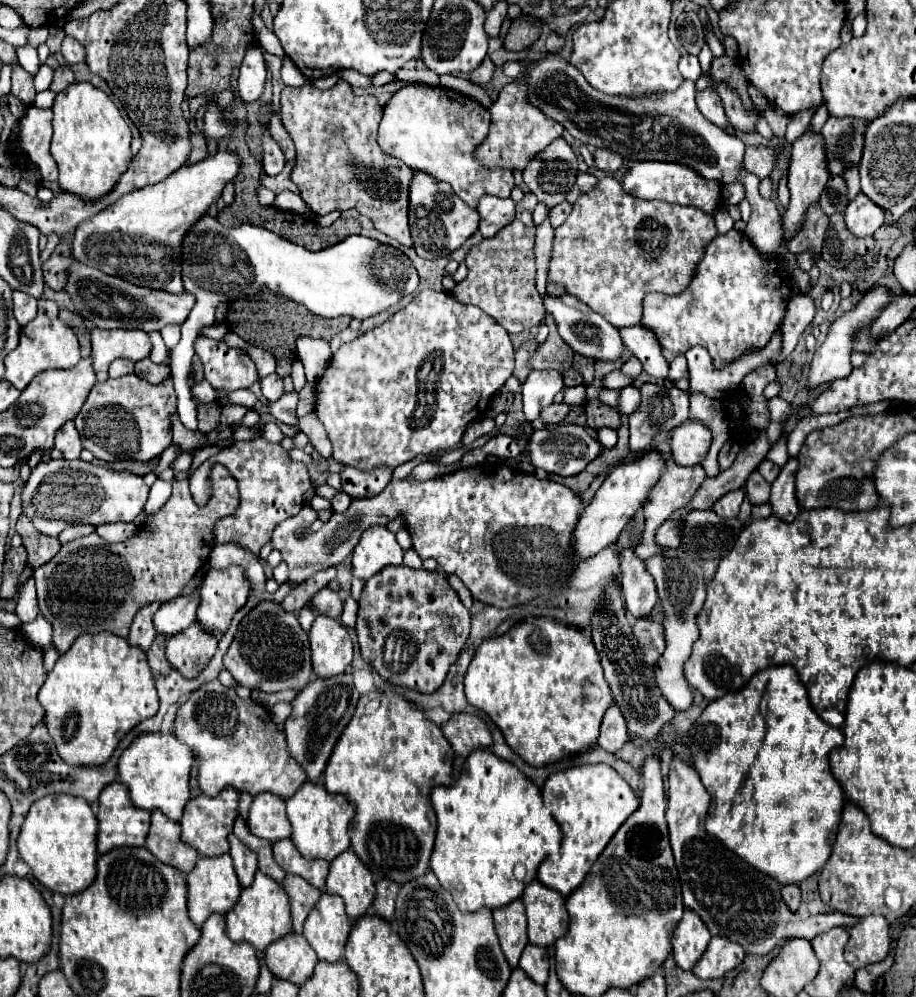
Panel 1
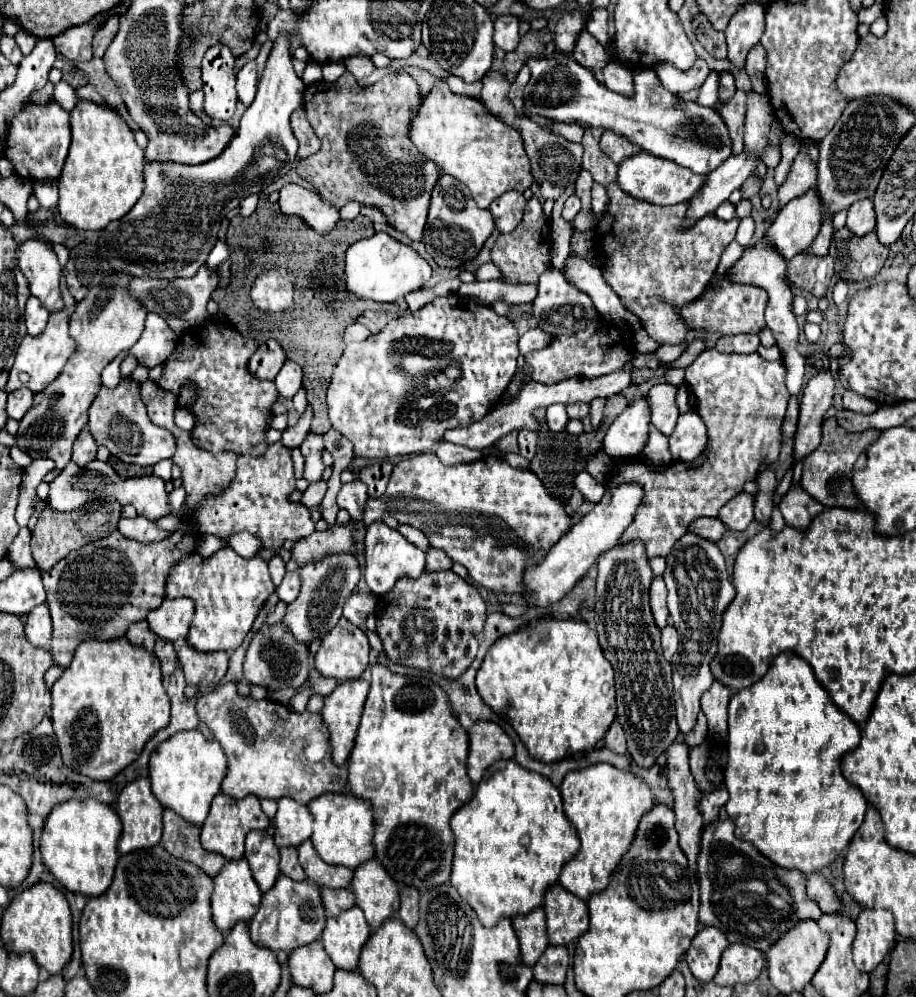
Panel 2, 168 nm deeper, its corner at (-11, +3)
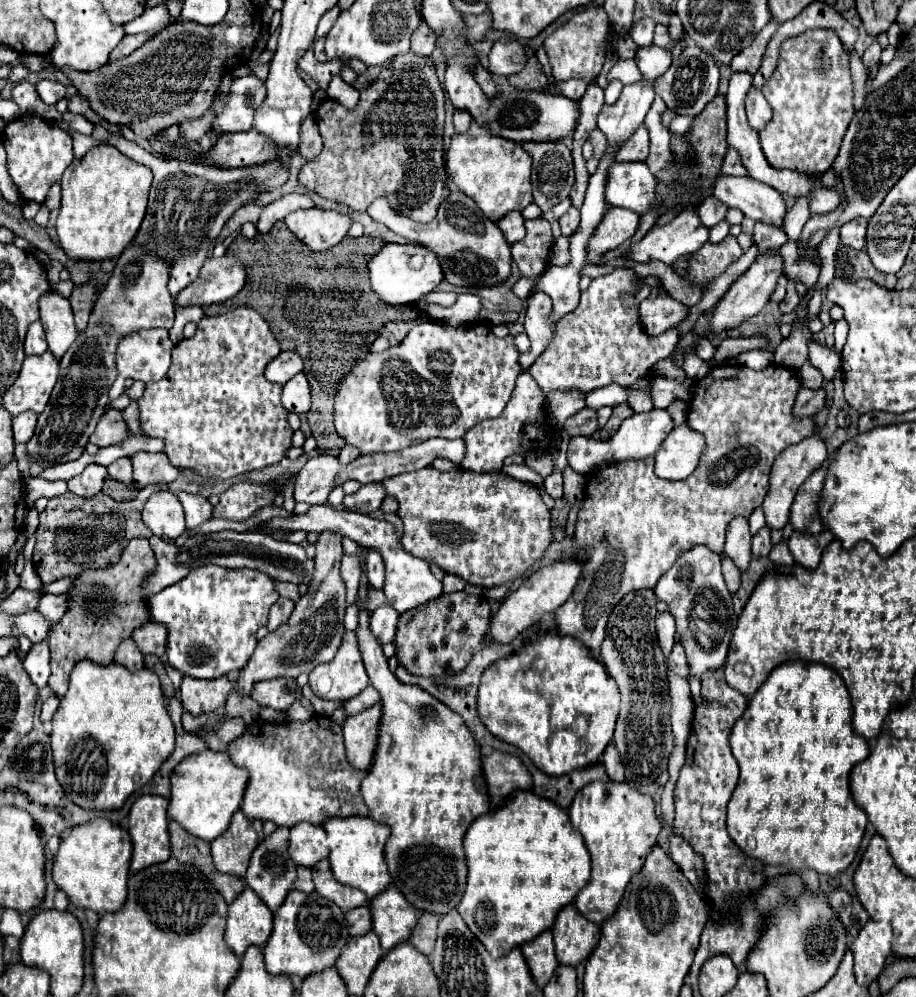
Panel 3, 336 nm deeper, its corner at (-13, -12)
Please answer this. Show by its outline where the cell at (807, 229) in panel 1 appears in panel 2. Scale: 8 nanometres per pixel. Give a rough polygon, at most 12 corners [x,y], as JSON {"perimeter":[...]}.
{"perimeter":[[800,253],[788,261],[790,283],[818,299],[834,277],[830,257]]}

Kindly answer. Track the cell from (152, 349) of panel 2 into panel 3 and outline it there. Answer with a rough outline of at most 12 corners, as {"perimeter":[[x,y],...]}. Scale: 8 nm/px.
{"perimeter":[[164,328],[136,332],[116,352],[118,378],[158,382],[170,368],[174,342]]}

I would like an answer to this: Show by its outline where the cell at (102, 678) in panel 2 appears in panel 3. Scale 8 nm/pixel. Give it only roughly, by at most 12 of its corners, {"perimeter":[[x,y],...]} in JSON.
{"perimeter":[[80,660],[52,718],[56,776],[120,808],[174,748],[158,676]]}

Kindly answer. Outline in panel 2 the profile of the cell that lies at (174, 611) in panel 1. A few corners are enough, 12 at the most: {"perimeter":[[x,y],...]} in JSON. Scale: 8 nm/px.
{"perimeter":[[166,599],[150,617],[150,631],[164,641],[184,639],[194,603]]}

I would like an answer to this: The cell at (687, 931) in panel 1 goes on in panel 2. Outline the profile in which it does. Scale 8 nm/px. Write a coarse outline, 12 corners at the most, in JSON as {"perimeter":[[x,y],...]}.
{"perimeter":[[700,927],[686,963],[712,981],[730,943],[720,929]]}

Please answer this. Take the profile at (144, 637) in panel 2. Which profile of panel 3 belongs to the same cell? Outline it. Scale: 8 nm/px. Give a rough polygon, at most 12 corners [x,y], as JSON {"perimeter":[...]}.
{"perimeter":[[132,638],[116,650],[118,664],[130,670],[144,668],[144,654]]}

